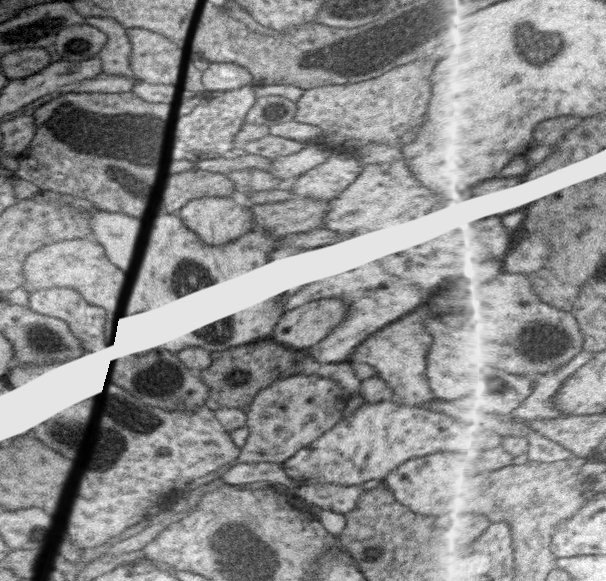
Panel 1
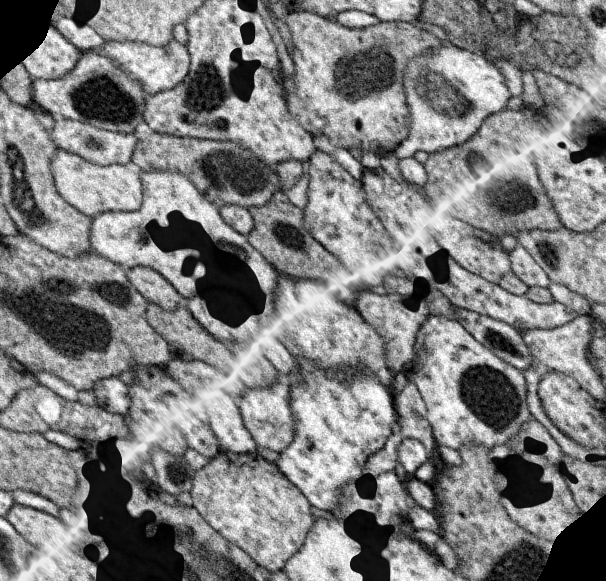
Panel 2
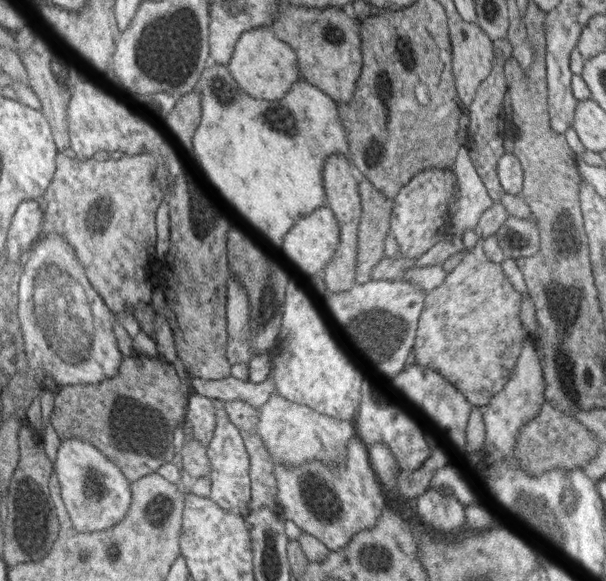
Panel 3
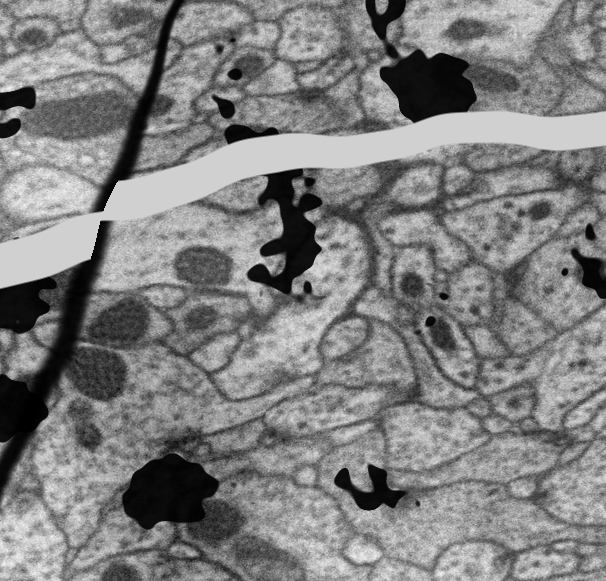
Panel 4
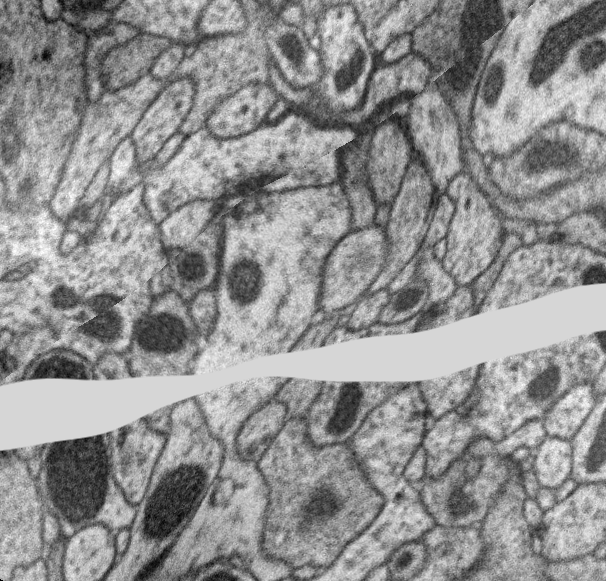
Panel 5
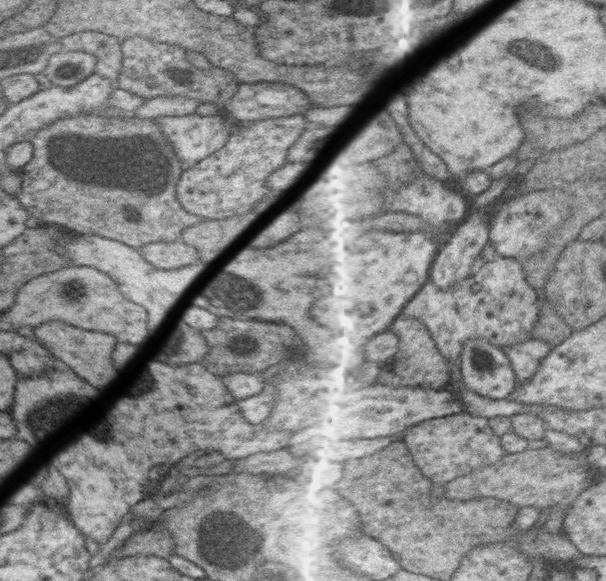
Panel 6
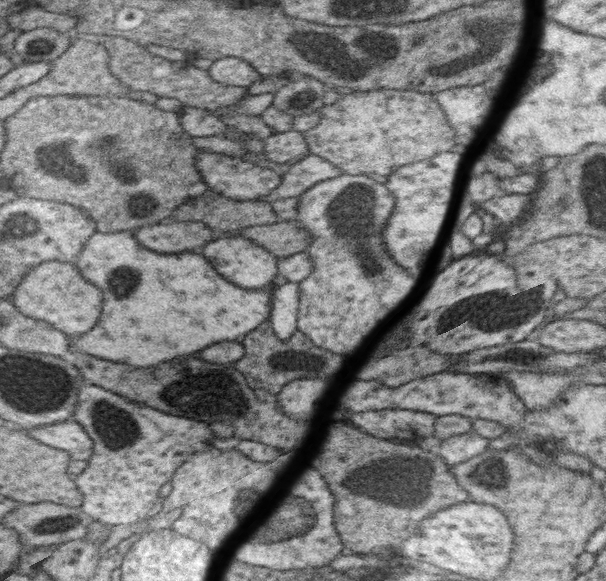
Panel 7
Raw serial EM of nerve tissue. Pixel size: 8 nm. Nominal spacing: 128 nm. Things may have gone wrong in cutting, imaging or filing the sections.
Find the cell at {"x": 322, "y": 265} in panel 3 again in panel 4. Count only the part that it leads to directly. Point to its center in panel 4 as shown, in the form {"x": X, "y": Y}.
{"x": 249, "y": 189}

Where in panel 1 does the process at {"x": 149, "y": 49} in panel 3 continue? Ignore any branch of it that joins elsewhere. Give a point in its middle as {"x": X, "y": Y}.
{"x": 38, "y": 340}

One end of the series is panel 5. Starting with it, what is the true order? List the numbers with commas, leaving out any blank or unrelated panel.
5, 4, 6, 1, 2, 7, 3

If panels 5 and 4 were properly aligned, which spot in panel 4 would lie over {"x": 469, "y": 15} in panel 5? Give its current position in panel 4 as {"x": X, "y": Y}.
{"x": 489, "y": 92}

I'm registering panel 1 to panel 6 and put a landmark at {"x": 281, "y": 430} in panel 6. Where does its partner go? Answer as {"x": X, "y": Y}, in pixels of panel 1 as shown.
{"x": 280, "y": 453}

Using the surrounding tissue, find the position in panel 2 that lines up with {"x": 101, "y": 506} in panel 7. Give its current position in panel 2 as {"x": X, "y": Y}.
{"x": 226, "y": 11}

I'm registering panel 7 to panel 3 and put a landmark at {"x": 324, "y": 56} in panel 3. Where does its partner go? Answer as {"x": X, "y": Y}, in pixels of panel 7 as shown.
{"x": 50, "y": 231}

